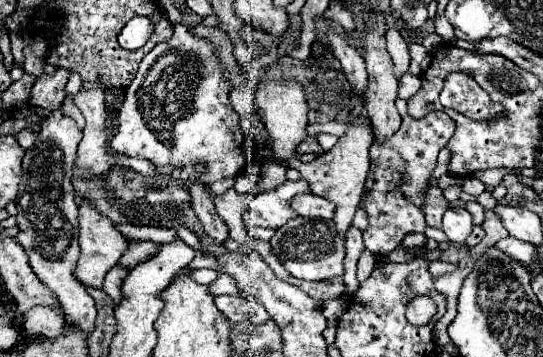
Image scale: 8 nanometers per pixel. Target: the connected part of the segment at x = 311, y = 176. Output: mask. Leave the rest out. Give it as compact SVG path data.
M359 125L359 127L351 127L339 141L337 145L315 157L311 163L301 163L299 159L291 159L287 165L297 169L301 173L301 177L309 183L311 187L311 193L313 195L319 195L319 197L325 197L329 199L331 203L337 205L335 209L335 227L339 231L339 237L345 239L351 223L353 223L353 217L355 217L355 211L357 211L357 205L361 201L361 195L363 195L363 187L365 187L365 179L367 179L367 171L369 171L369 147L371 147L371 141L373 141L373 131L371 131L371 125Z

